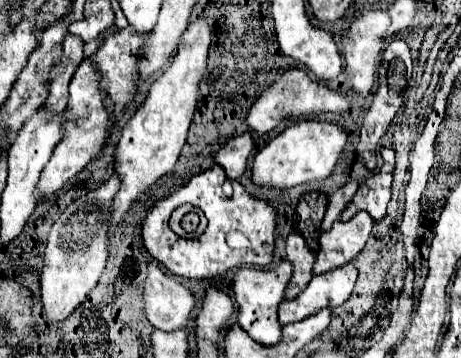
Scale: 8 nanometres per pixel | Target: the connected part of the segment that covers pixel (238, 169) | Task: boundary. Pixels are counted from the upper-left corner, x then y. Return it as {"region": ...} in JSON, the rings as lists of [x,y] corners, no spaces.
{"region":[[[243,133],[239,137],[229,139],[227,145],[217,151],[215,163],[219,167],[223,167],[223,171],[229,179],[239,179],[245,171],[247,157],[251,151],[253,151],[253,139],[249,133]]]}

